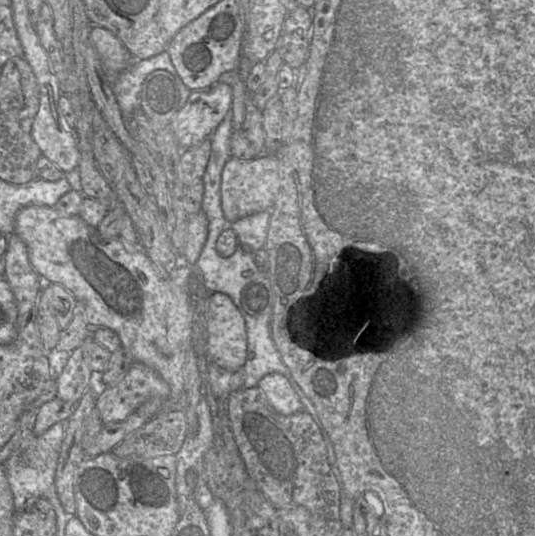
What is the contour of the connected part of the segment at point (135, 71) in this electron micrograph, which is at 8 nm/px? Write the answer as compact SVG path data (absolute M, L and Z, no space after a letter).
M166 51L148 59L136 60L114 79L112 90L123 115L130 115L140 109L142 84L145 78L156 70L167 71L182 81Z

